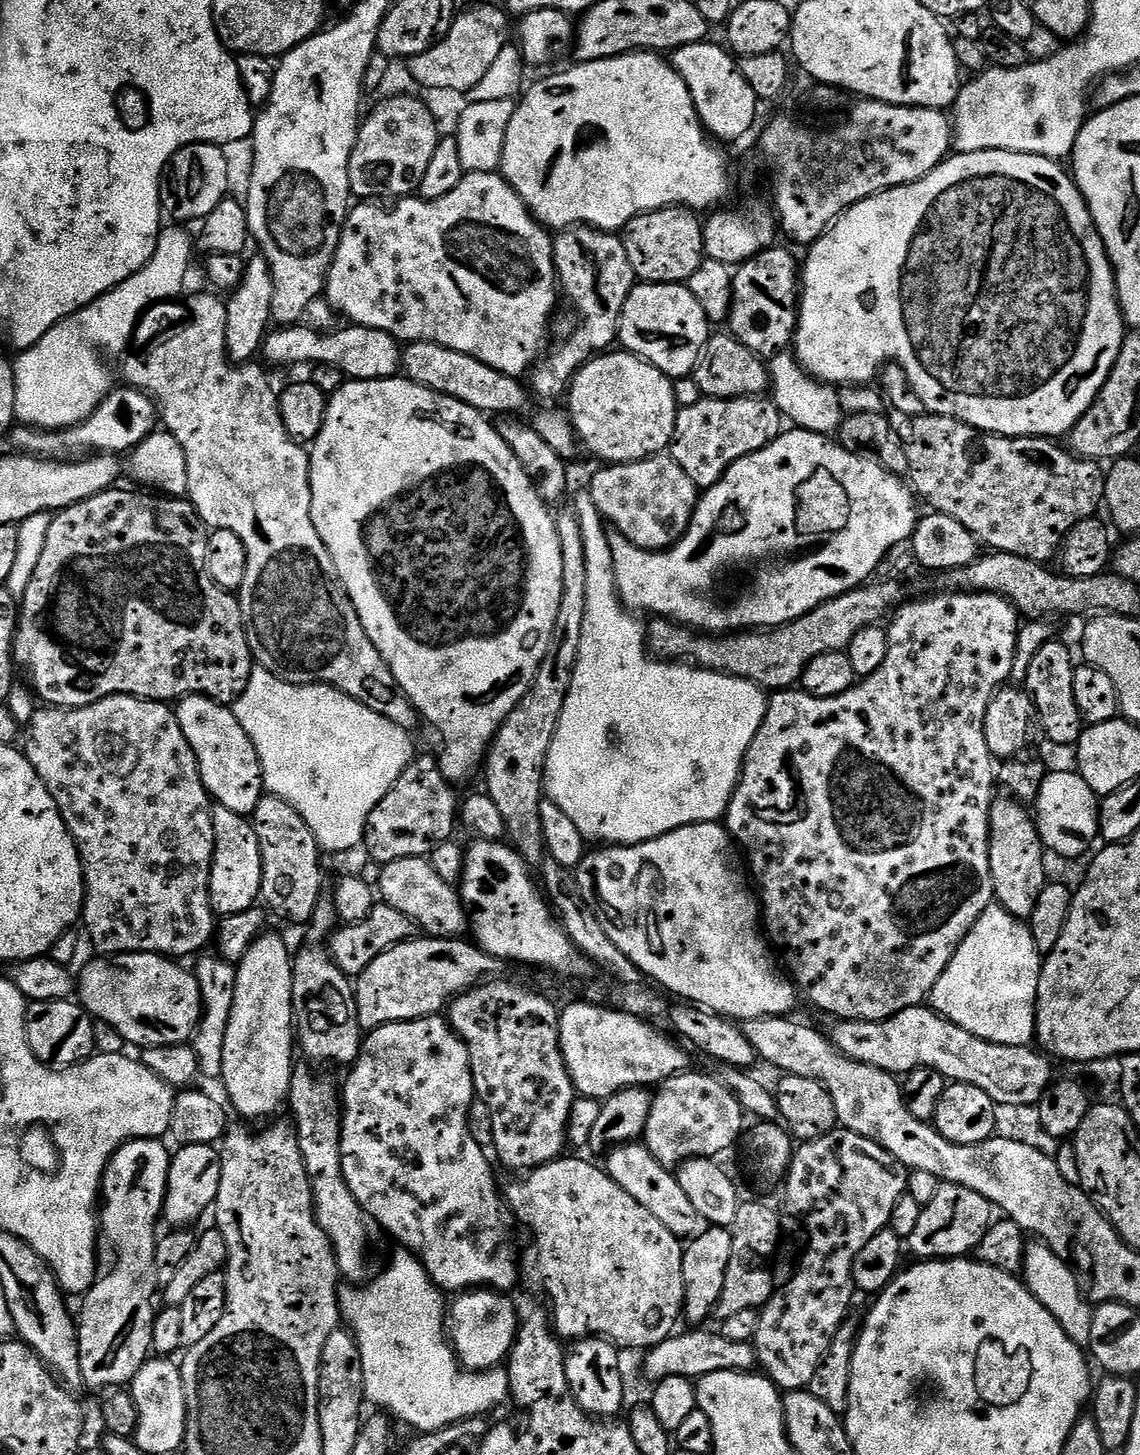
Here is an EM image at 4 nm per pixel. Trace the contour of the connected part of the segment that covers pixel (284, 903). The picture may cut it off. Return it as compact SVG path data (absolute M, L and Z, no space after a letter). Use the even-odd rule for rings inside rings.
M271 794L260 797L250 819L256 828L262 850L260 900L271 915L273 912L292 924L307 925L322 899L320 891L324 888L324 868L320 865L322 849L318 846L310 826L306 826L302 814L298 814L298 810L290 806L290 802L282 802L282 798Z

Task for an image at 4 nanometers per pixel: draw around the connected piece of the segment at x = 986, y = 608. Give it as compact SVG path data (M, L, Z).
M947 591L940 592L937 596L928 596L925 600L909 599L893 611L890 623L887 625L890 650L886 650L886 662L882 662L882 666L878 666L878 670L874 670L874 674L863 677L850 690L846 690L846 694L838 694L834 698L822 698L819 700L802 690L773 691L768 702L766 718L762 722L754 742L750 742L750 750L744 759L744 769L740 772L740 780L736 783L732 801L728 804L726 827L733 841L739 845L743 855L746 857L746 864L750 869L750 876L754 881L754 888L758 893L762 909L763 931L766 933L771 947L775 951L777 948L784 955L784 960L788 963L788 968L786 967L787 975L792 983L796 985L799 995L803 999L805 996L818 1011L829 1012L832 1018L836 1020L878 1022L879 1020L894 1018L894 1014L902 1014L902 1010L921 1007L931 997L938 978L942 978L946 966L954 958L956 947L964 941L966 934L976 925L978 918L983 912L993 904L996 895L992 885L992 875L990 874L990 850L988 849L988 843L990 842L990 810L992 809L994 793L998 788L998 768L990 754L990 746L986 746L986 734L984 731L986 730L986 710L990 706L990 702L996 697L997 692L1011 681L1008 679L1011 678L1012 671L1016 668L1016 647L1020 644L1020 623L1022 623L1022 617L1009 600L1001 596L995 596L992 592Z

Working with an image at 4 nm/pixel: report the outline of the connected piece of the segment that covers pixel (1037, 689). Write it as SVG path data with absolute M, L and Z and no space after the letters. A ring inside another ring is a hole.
M1060 638L1048 640L1032 656L1028 673L1022 681L1028 697L1036 707L1036 719L1045 737L1049 736L1056 744L1074 746L1080 740L1086 727L1078 714L1078 702L1074 702L1074 674L1077 667L1070 662L1070 653Z

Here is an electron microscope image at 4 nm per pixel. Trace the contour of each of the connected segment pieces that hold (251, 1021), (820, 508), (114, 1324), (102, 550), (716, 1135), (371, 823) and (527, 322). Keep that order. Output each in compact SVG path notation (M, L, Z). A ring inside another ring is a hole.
M271 930L265 931L250 946L250 950L236 965L236 985L234 986L234 1006L230 1010L230 1022L226 1026L226 1042L222 1046L222 1070L219 1079L224 1080L228 1091L227 1103L240 1116L248 1120L260 1120L272 1116L283 1105L291 1090L294 1069L294 1021L292 1018L292 962L294 956L288 953L288 944Z
M793 427L791 430L781 431L774 443L734 462L734 466L726 470L723 478L697 499L686 534L671 548L665 548L662 552L648 552L644 548L635 548L621 532L609 531L616 595L620 597L621 605L633 613L653 612L653 617L683 624L685 628L691 628L700 634L739 634L745 630L781 628L792 620L802 618L819 604L825 604L828 600L869 583L877 575L877 568L886 558L887 552L899 543L907 544L911 541L918 519L916 504L918 505L918 500L913 489L901 477L882 470L878 462L867 460L858 454L850 454L835 439Z
M163 1139L159 1140L130 1140L126 1144L121 1144L110 1158L110 1162L104 1171L102 1181L102 1203L98 1208L98 1243L96 1254L98 1257L98 1275L92 1281L92 1287L88 1289L83 1297L84 1309L78 1312L78 1335L80 1338L80 1378L85 1385L89 1384L92 1388L108 1388L107 1390L120 1390L125 1386L131 1385L132 1380L138 1374L141 1366L150 1359L152 1349L152 1327L155 1324L158 1313L157 1306L152 1305L152 1295L158 1292L158 1273L156 1270L156 1246L158 1243L158 1231L156 1223L160 1224L164 1211L164 1199L167 1192L167 1174L170 1172L173 1153L164 1145Z
M109 490L95 496L90 500L84 501L83 504L75 504L69 508L63 509L51 517L48 533L46 534L46 542L42 550L42 558L38 558L38 566L34 570L34 578L30 582L30 586L24 591L22 599L18 604L18 619L16 621L16 637L12 639L12 658L17 665L20 664L24 668L28 668L28 672L32 675L32 684L30 688L33 693L45 705L54 708L85 708L99 700L105 700L111 696L137 696L139 700L158 700L161 702L179 702L185 696L209 696L211 700L218 701L219 704L235 705L242 693L246 690L248 679L254 667L252 659L252 651L248 645L248 632L244 628L244 619L242 618L242 610L240 609L239 599L233 593L220 588L210 578L208 567L206 566L206 546L208 545L209 529L200 521L200 515L196 513L196 507L192 505L192 501L187 498L169 498L163 494L144 494L148 496L135 496L132 492L116 492L117 490Z
M689 1070L679 1076L671 1076L659 1085L658 1091L652 1097L650 1118L646 1122L642 1143L663 1168L672 1170L685 1164L687 1160L719 1157L719 1152L726 1151L739 1138L740 1131L744 1128L744 1119L746 1113L743 1106L723 1079L715 1080L704 1072Z
M417 755L408 769L400 775L400 780L386 794L380 805L368 815L364 829L364 848L368 850L368 858L381 866L402 858L427 857L442 842L453 839L452 831L458 828L457 789L448 783L448 779L440 773L438 760L433 756Z
M499 171L469 172L462 178L462 182L458 182L458 186L454 190L450 190L450 194L437 200L404 198L391 206L381 206L376 202L357 203L349 211L348 221L344 223L336 257L328 271L328 285L324 287L324 296L326 301L328 300L329 306L334 311L349 316L352 319L349 321L353 325L374 330L386 330L386 334L390 334L401 342L429 340L431 344L446 346L450 350L458 350L462 354L470 354L502 374L520 378L523 377L524 371L525 375L541 359L542 353L549 347L548 319L551 318L552 311L556 308L556 296L558 300L553 243L553 233L532 217L520 195L508 185L508 181Z

